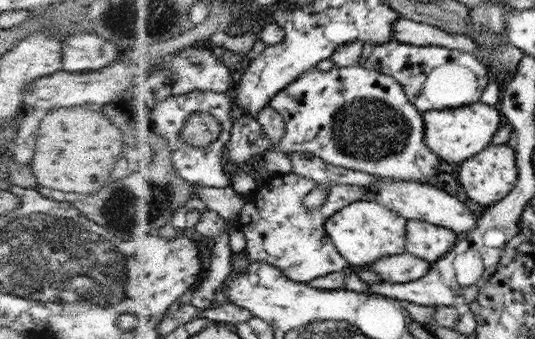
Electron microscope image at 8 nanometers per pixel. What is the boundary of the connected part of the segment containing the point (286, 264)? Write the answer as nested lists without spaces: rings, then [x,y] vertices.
[[[293,172],[259,181],[257,189],[247,195],[247,204],[238,221],[241,231],[248,237],[246,253],[249,259],[253,262],[275,264],[289,278],[306,284],[351,266],[350,261],[339,251],[329,235],[328,221],[343,208],[365,200],[369,187],[363,185],[331,187],[327,203],[323,203],[321,207],[307,209],[305,197],[319,185],[315,179]]]

